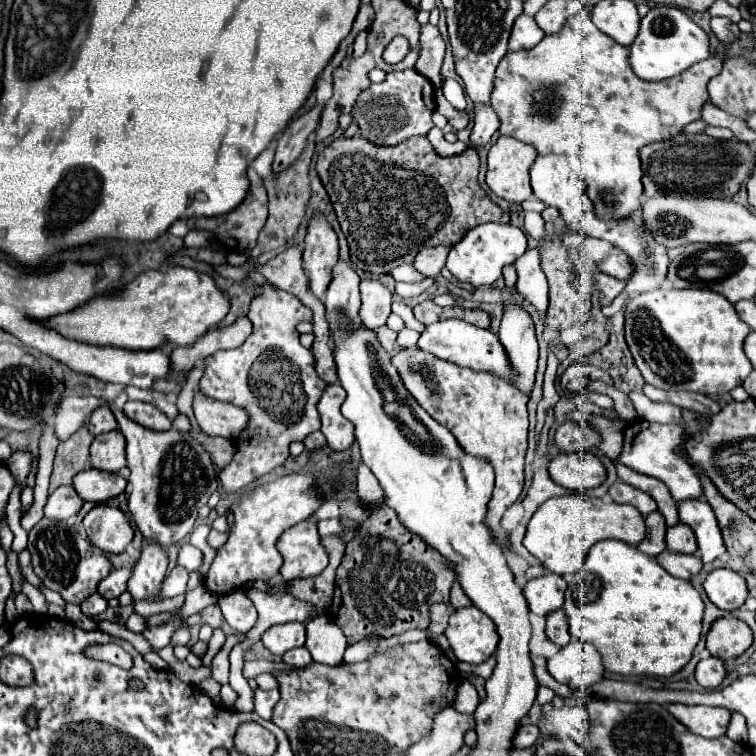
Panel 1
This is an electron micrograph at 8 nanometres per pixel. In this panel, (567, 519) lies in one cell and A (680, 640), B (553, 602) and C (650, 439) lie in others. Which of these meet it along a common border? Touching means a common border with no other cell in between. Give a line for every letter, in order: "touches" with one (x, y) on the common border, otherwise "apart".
A: touches (602, 540)
B: touches (555, 573)
C: apart

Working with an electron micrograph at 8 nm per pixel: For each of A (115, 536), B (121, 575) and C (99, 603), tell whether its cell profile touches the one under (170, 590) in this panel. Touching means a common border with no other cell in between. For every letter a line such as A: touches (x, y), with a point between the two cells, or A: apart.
A: apart
B: apart
C: apart

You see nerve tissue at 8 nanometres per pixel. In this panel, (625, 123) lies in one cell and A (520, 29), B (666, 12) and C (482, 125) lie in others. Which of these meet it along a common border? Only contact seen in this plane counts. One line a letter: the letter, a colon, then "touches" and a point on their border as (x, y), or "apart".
A: touches (528, 48)
B: touches (664, 78)
C: touches (495, 114)

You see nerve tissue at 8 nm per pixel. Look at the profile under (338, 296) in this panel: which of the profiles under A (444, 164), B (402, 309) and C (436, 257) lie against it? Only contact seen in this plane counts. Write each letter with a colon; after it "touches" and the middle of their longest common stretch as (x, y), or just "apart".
A: touches (354, 267)
B: apart
C: apart

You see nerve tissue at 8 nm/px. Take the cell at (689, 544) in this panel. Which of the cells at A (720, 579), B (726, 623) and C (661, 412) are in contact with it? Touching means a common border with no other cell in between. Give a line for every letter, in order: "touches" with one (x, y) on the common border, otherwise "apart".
A: apart
B: apart
C: apart

